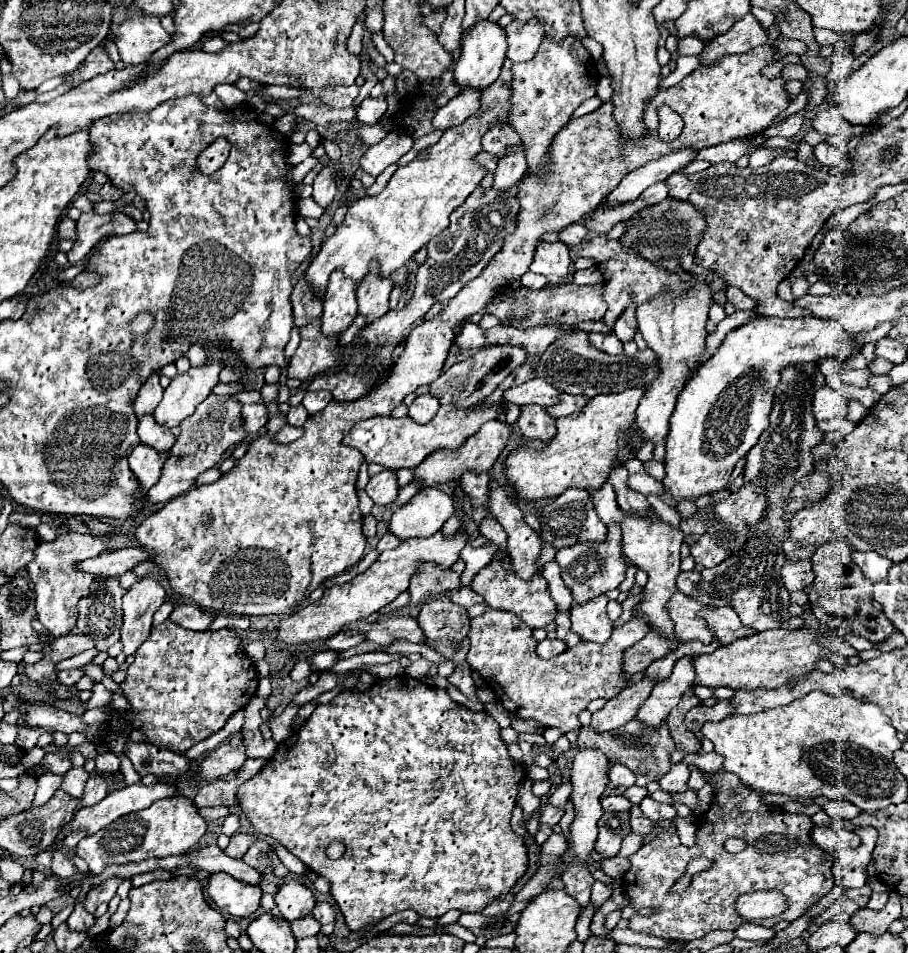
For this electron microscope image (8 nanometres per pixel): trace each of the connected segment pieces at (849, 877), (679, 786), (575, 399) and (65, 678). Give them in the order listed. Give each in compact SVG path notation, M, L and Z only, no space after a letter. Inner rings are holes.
M873 827L857 829L857 835L861 837L861 845L857 849L833 853L835 883L843 887L863 887L867 883L867 865L871 861L871 851L875 847L877 835Z
M683 763L671 765L671 769L659 779L661 789L675 793L675 791L687 791L687 781L689 781L689 767Z
M561 393L559 395L559 401L555 405L549 405L547 407L547 413L555 419L559 417L565 417L565 415L571 415L579 409L583 409L587 403L587 397L579 397L579 395L569 395L569 393Z
M71 668L59 673L59 681L61 681L61 684L63 685L71 686L75 685L84 675L83 669Z

